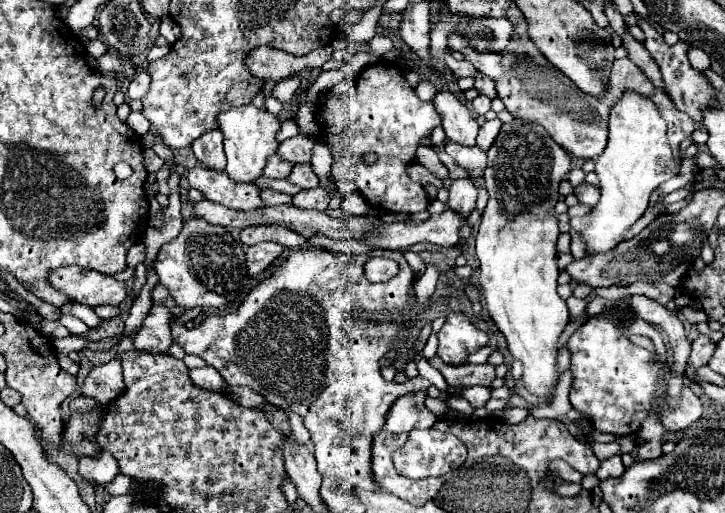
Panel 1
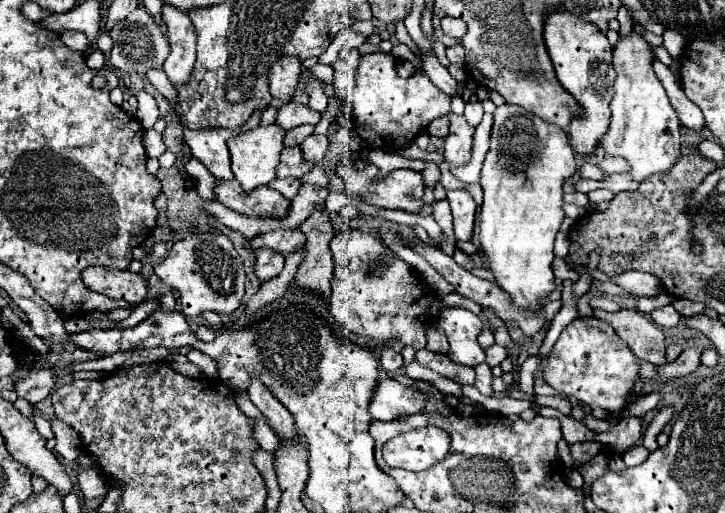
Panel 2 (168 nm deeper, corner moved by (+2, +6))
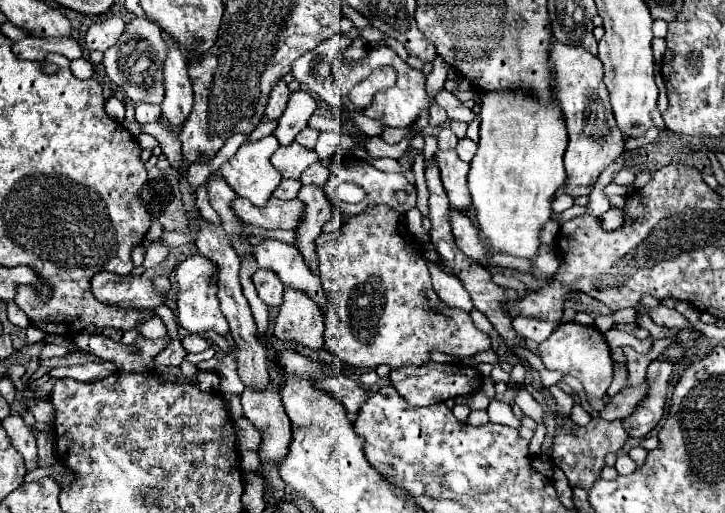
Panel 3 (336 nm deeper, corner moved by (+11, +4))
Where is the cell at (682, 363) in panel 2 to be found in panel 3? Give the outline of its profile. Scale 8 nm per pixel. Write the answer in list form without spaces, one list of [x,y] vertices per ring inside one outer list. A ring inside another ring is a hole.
[[[641,384],[637,388],[623,388],[599,412],[599,418],[603,418],[603,420],[625,420],[625,416],[629,416],[629,412],[633,412],[633,408],[639,404],[639,400],[643,396],[645,396],[645,384]]]

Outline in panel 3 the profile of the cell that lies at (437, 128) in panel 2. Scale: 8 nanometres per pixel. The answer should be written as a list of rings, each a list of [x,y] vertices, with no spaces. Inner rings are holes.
[[[433,104],[429,112],[431,112],[431,120],[429,120],[429,124],[431,124],[431,126],[441,126],[441,124],[445,124],[445,122],[447,122],[447,112],[445,112],[441,106]]]

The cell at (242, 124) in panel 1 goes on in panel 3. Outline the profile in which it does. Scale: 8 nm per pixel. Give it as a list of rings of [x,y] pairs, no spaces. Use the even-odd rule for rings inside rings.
[[[267,136],[267,138],[261,138],[261,140],[257,140],[257,142],[245,142],[245,144],[237,150],[237,154],[235,154],[229,162],[225,162],[225,164],[221,166],[223,178],[225,178],[225,182],[235,190],[235,194],[241,196],[241,198],[251,200],[251,202],[253,202],[255,206],[259,206],[259,208],[269,202],[269,198],[273,196],[275,188],[277,188],[279,182],[283,180],[281,172],[279,172],[277,168],[273,168],[273,164],[269,162],[271,154],[273,154],[277,148],[279,148],[279,142],[277,142],[275,136]]]

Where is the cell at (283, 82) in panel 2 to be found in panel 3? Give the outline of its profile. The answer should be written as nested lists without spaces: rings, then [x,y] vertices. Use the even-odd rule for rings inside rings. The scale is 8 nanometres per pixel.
[[[283,80],[277,82],[277,86],[275,86],[273,92],[271,92],[269,104],[267,104],[267,108],[265,108],[265,120],[279,120],[281,114],[285,112],[285,106],[287,106],[289,96],[291,96],[289,86],[287,86]]]

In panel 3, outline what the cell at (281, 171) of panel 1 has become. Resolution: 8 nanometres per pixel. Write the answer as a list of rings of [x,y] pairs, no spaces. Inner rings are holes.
[[[291,142],[289,146],[279,146],[271,156],[271,164],[283,174],[283,178],[293,180],[299,180],[303,170],[309,168],[313,162],[319,162],[317,152],[303,148],[297,142]]]

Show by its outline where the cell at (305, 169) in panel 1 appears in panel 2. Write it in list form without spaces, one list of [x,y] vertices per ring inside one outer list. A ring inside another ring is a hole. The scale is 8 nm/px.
[[[308,136],[304,142],[302,142],[302,146],[300,146],[300,150],[302,150],[302,156],[306,158],[306,162],[310,162],[310,164],[320,164],[322,160],[324,160],[324,154],[326,154],[326,150],[328,150],[328,140],[326,140],[326,136]]]

